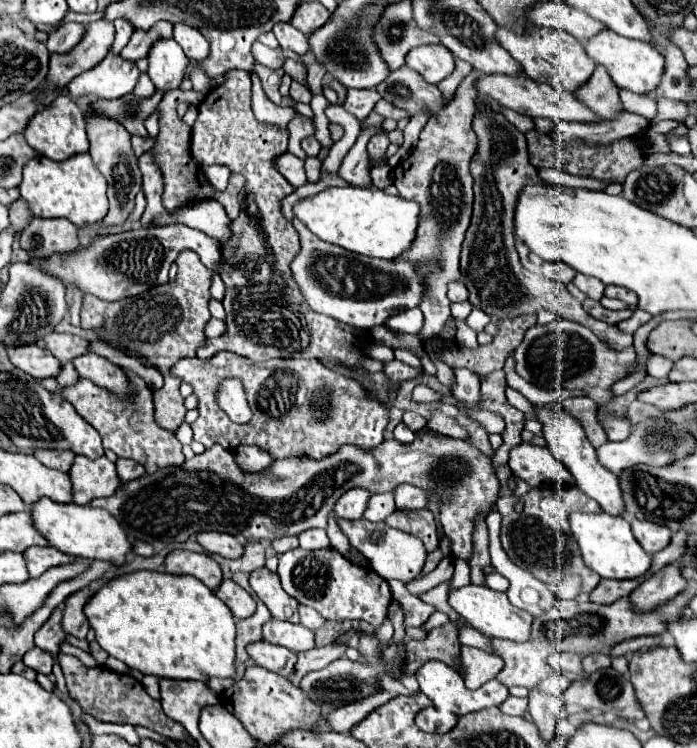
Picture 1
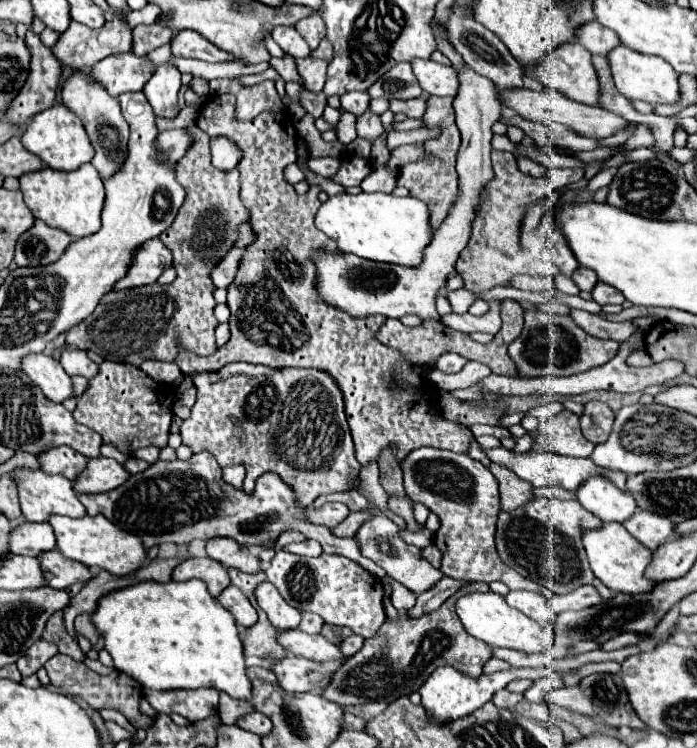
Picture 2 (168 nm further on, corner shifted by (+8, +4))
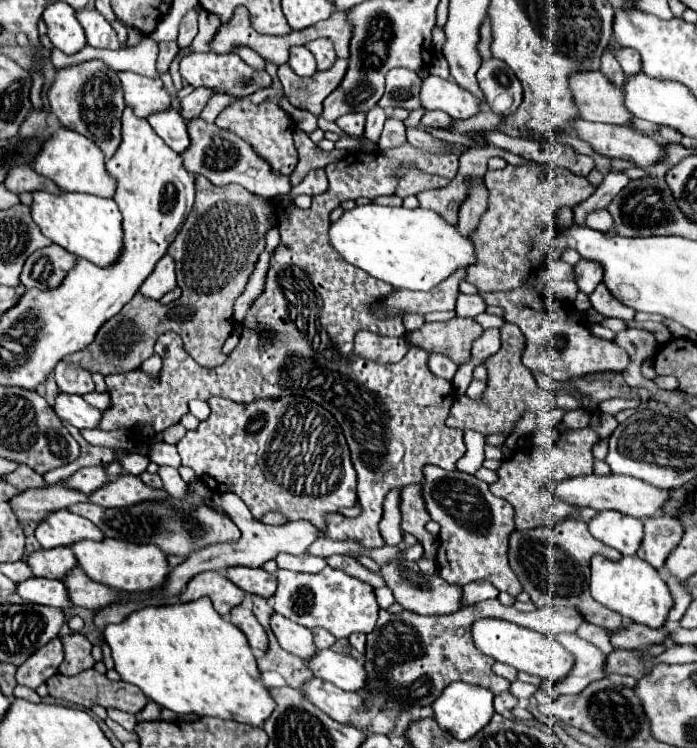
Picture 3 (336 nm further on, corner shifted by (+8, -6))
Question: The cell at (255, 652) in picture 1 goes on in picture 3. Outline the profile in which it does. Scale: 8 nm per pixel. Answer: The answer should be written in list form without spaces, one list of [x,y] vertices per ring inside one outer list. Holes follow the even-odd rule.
[[[309,679],[305,687],[301,687],[301,693],[315,703],[323,713],[333,717],[339,723],[351,723],[351,715],[357,711],[367,711],[363,705],[363,699],[357,693],[343,691],[339,687],[333,687],[333,683],[327,683],[323,679]]]

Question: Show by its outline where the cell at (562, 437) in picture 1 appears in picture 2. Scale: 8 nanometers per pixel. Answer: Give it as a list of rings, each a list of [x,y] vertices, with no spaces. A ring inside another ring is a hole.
[[[591,477],[585,481],[577,491],[577,499],[603,523],[623,523],[637,511],[637,501],[631,495],[621,493],[611,481],[605,481],[605,477]]]

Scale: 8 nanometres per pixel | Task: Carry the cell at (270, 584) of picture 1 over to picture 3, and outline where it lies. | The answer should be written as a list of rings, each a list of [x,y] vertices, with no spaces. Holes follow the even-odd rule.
[[[277,613],[271,615],[271,629],[273,629],[279,645],[285,651],[289,651],[301,659],[309,659],[315,655],[317,647],[313,645],[311,629],[301,627],[299,623],[293,623],[293,621],[285,619],[283,615],[277,615]]]

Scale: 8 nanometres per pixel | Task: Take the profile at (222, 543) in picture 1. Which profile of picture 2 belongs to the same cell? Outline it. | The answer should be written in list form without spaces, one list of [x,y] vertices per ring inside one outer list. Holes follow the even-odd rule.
[[[213,539],[207,541],[207,555],[225,567],[239,569],[243,573],[259,573],[263,569],[259,557],[251,555],[247,547],[237,545],[233,539]]]

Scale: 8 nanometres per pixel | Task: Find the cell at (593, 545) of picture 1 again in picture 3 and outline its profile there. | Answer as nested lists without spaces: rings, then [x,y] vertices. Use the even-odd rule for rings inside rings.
[[[593,555],[591,595],[605,607],[621,613],[623,617],[649,627],[661,627],[665,623],[669,609],[673,607],[667,583],[659,577],[659,571],[637,555],[623,555],[619,561],[609,561],[603,555]]]

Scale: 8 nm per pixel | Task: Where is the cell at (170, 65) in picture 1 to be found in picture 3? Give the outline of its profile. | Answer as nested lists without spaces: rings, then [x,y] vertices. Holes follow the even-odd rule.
[[[177,109],[169,111],[155,111],[149,119],[149,125],[155,129],[155,133],[177,153],[181,153],[189,145],[189,135],[185,121]]]

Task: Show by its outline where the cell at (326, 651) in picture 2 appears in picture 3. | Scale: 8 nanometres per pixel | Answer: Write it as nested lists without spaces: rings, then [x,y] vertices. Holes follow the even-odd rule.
[[[321,649],[305,663],[315,677],[329,681],[345,691],[359,691],[365,685],[363,663],[349,655],[339,655],[331,649]]]

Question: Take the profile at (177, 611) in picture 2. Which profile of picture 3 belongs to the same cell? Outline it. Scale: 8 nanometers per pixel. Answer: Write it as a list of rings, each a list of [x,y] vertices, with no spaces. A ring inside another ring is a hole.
[[[209,599],[137,609],[127,615],[121,623],[107,625],[103,635],[111,647],[115,671],[121,675],[121,679],[131,685],[137,685],[151,701],[175,711],[177,715],[197,713],[201,717],[209,715],[233,719],[259,727],[275,709],[275,701],[269,697],[269,691],[259,679],[255,655],[251,653],[245,635],[233,623],[223,619],[213,609]]]

